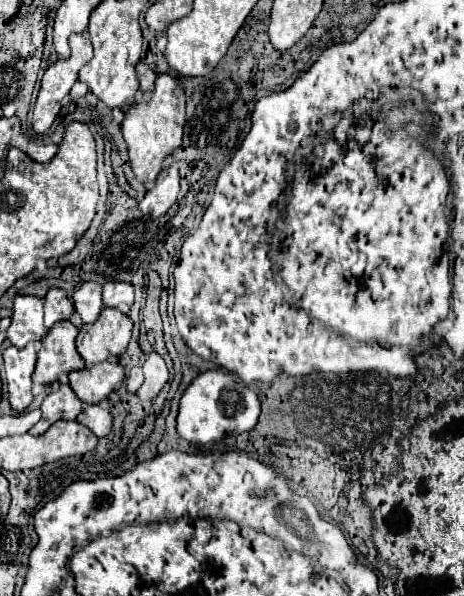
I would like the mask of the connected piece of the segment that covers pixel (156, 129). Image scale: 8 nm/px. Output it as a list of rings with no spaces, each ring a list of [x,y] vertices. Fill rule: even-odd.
[[[160,74],[156,78],[154,90],[146,96],[146,100],[126,110],[126,116],[122,122],[122,134],[128,144],[128,162],[132,166],[132,172],[142,184],[152,186],[156,176],[162,170],[164,158],[176,148],[180,148],[182,128],[186,122],[184,108],[186,108],[186,98],[184,98],[184,90],[178,84],[178,80],[174,80],[168,74]]]

